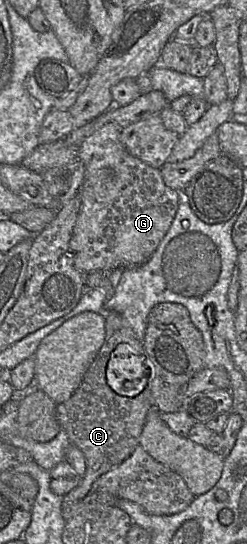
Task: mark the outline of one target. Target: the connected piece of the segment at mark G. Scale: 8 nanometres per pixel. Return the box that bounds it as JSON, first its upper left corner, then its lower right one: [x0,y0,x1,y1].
[69,123,182,275]

